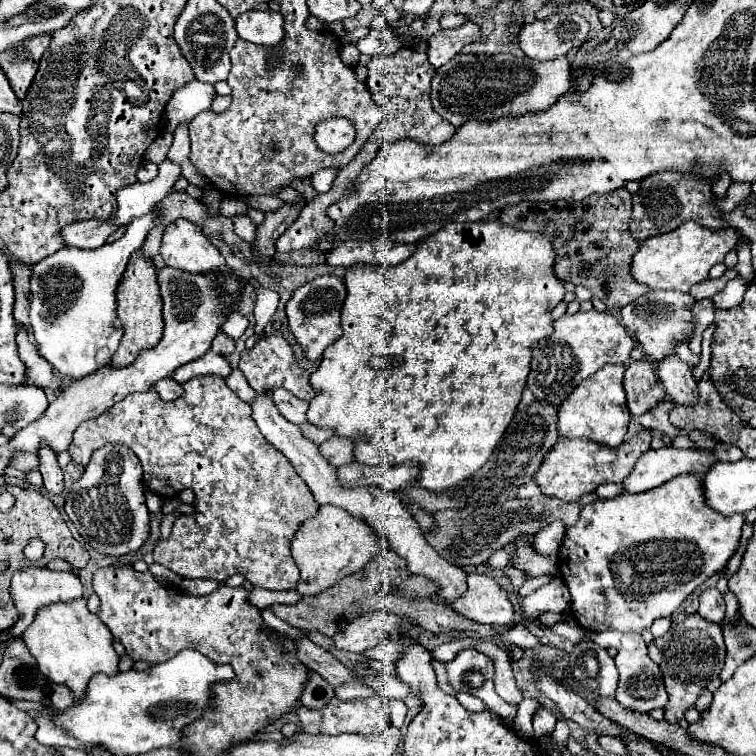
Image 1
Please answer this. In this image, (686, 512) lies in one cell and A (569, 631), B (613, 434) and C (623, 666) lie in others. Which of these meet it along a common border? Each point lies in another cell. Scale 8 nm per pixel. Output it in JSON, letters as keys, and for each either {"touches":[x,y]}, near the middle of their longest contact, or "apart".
{"A":{"touches":[582,626]},"B":"apart","C":{"touches":[617,631]}}

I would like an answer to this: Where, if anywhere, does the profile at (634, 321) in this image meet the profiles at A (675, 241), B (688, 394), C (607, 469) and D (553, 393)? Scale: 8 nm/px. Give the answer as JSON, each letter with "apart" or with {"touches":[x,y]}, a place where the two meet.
{"A":{"touches":[669,290]},"B":{"touches":[664,358]},"C":"apart","D":{"touches":[629,331]}}

